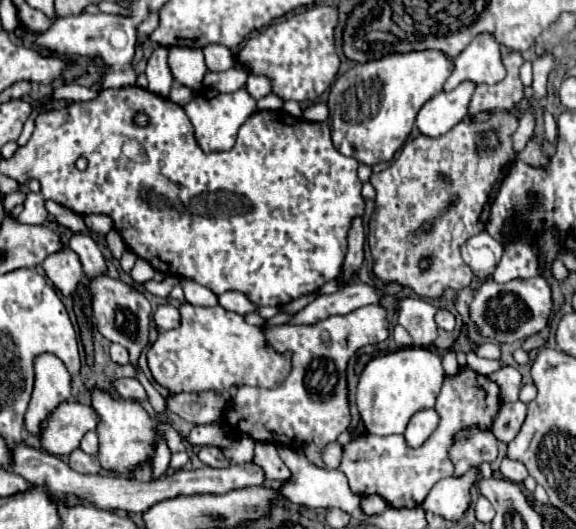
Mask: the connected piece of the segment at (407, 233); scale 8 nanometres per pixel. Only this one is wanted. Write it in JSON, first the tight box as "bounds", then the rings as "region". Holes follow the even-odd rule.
{"bounds":[370,51,548,303],"region":[[[512,51],[504,55],[502,63],[506,77],[496,85],[476,87],[464,121],[436,139],[426,135],[416,137],[402,147],[400,155],[384,171],[370,177],[370,183],[376,189],[376,243],[372,247],[372,271],[380,281],[398,281],[398,285],[408,287],[418,297],[434,303],[440,301],[448,289],[458,291],[470,285],[472,271],[462,261],[460,247],[486,229],[490,205],[494,203],[512,161],[522,159],[532,167],[548,163],[542,139],[536,135],[528,139],[522,153],[512,147],[512,135],[518,129],[516,109],[522,101],[522,81],[518,77],[522,61],[520,53]],[[480,111],[488,111],[490,119],[484,123],[470,119]],[[486,129],[498,131],[500,145],[494,151],[478,149],[478,133]],[[440,175],[444,175],[446,181],[438,181]],[[424,223],[430,223],[430,229],[418,231]],[[426,257],[430,257],[432,263],[430,267],[420,269],[420,261]]]}

